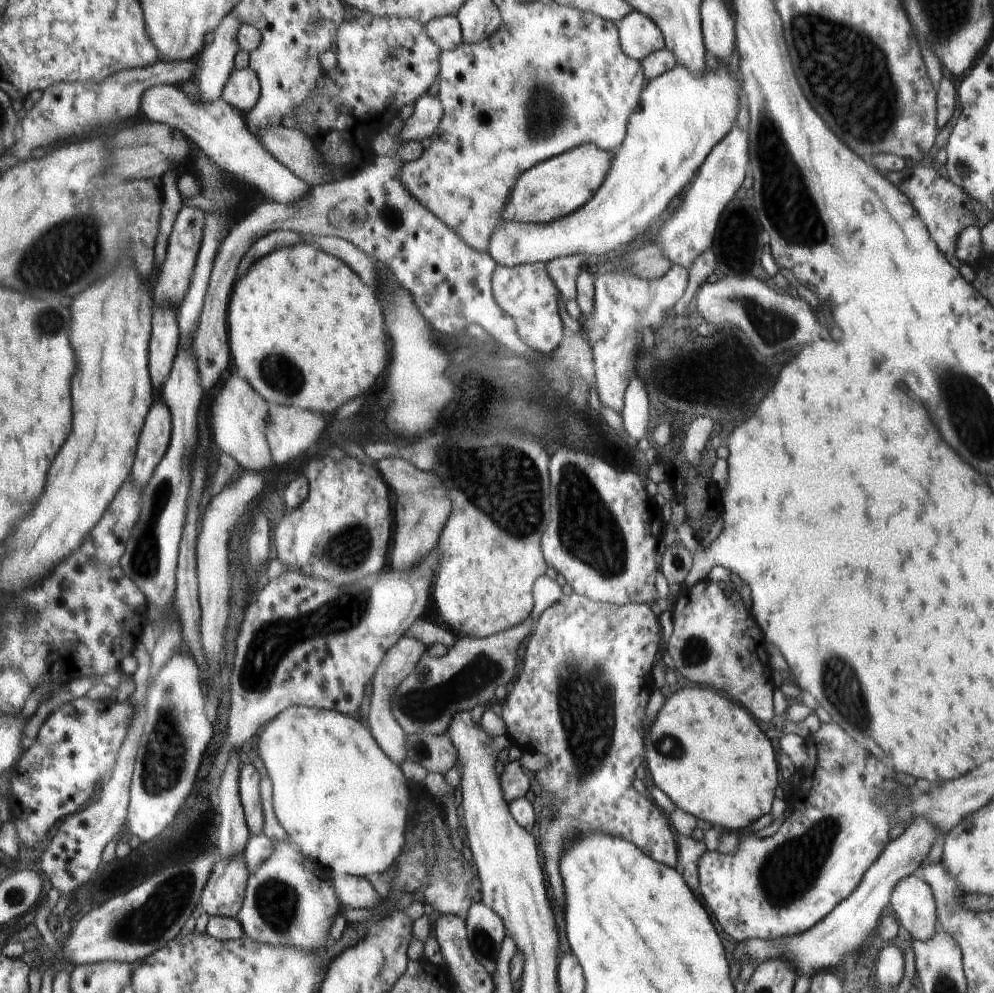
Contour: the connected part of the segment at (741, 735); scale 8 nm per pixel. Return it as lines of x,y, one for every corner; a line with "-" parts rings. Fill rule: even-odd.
684,688
666,700
654,720
647,740
648,770
658,786
679,808
697,819
718,824
726,830
749,831
750,826
770,812
778,786
778,765
770,740
742,705
726,700
714,690

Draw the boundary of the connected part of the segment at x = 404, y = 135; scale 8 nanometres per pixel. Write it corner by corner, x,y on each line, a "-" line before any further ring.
428,94
416,101
414,113
405,120
404,127
398,135
403,142
422,142
423,138
430,138
443,115
443,108
438,98

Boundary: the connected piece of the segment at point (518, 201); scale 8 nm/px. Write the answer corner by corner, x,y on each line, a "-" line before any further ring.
595,144
576,145
574,149
549,158
528,169
516,181
514,192
503,208
502,221
551,223
575,213
602,188
614,161
614,152
605,151

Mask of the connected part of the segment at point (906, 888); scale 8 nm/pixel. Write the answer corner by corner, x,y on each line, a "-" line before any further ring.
912,873
899,880
892,889
890,903
902,927
914,939
929,939
938,926
935,898
931,886

